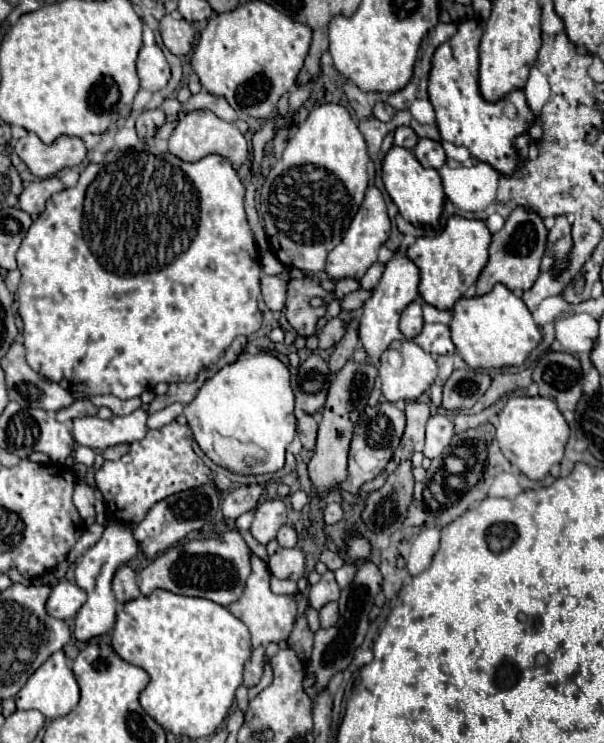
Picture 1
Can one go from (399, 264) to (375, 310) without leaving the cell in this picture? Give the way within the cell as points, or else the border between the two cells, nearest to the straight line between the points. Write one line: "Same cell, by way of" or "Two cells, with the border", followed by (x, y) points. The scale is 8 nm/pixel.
Same cell, by way of (375, 302)

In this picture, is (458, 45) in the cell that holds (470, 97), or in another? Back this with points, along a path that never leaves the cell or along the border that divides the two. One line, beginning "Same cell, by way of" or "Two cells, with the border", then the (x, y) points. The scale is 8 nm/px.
Same cell, by way of (465, 71)

